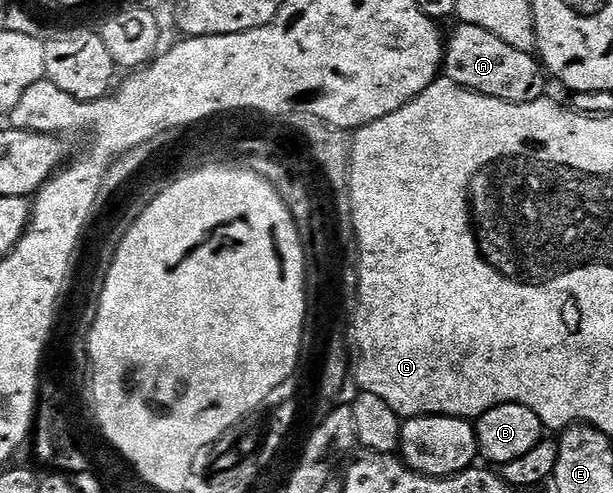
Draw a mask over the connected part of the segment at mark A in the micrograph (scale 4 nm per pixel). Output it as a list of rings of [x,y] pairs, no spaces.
[[[461,22],[460,28],[446,39],[444,49],[443,78],[454,81],[468,91],[476,91],[486,97],[501,99],[507,103],[533,103],[545,98],[544,91],[550,84],[539,58],[533,52],[516,49],[473,23]]]

